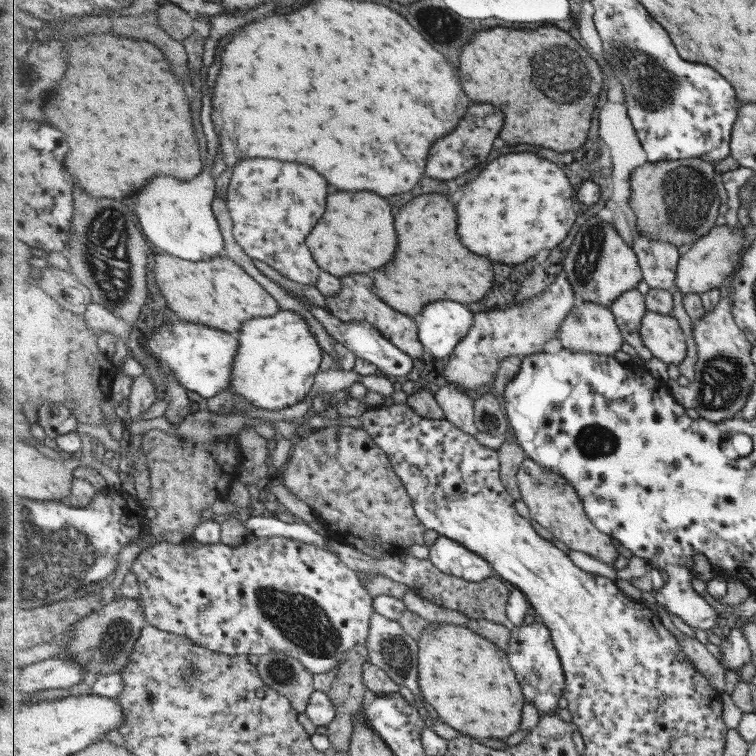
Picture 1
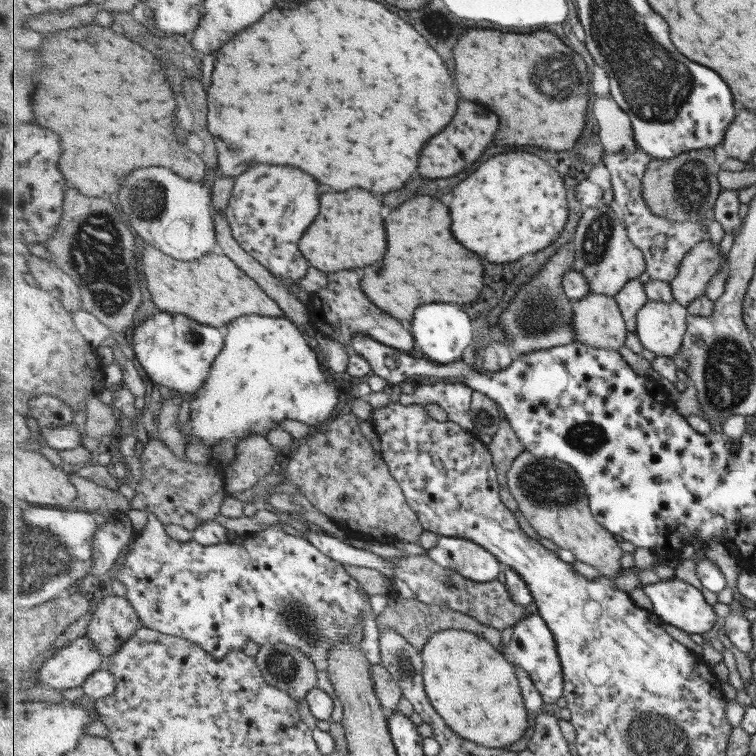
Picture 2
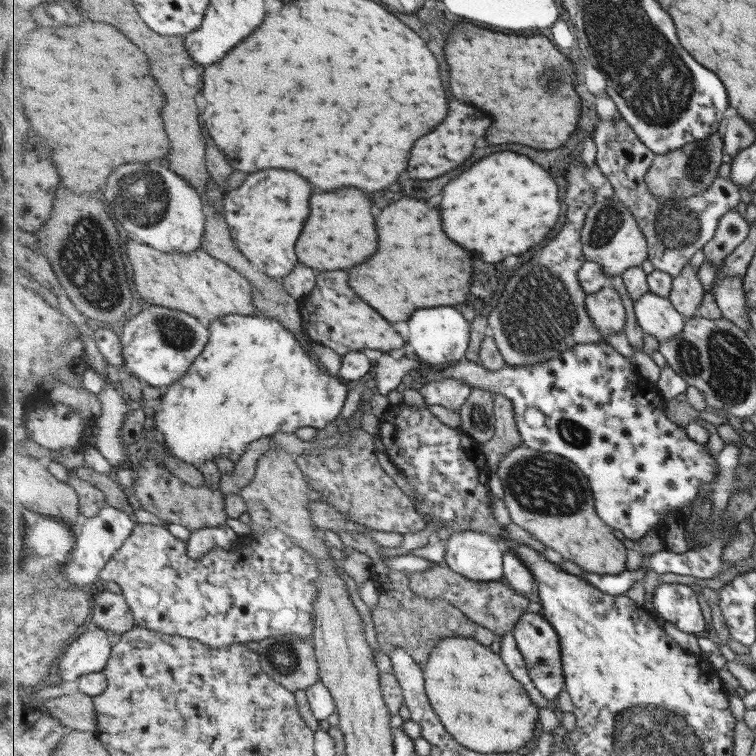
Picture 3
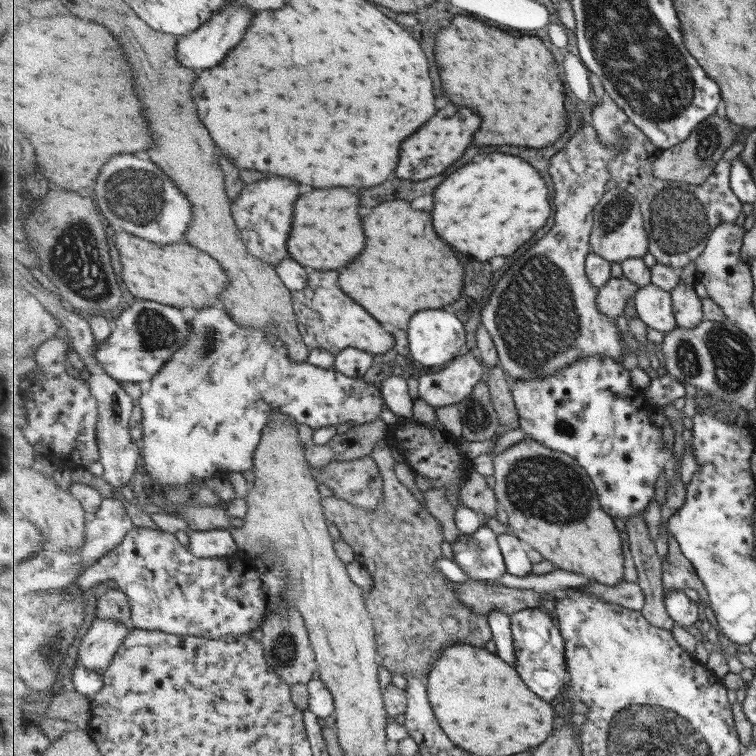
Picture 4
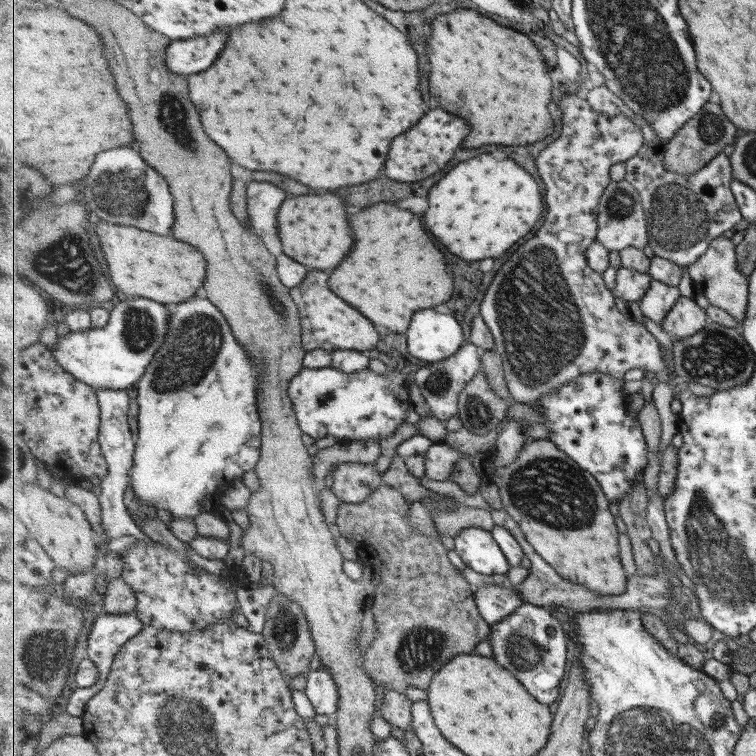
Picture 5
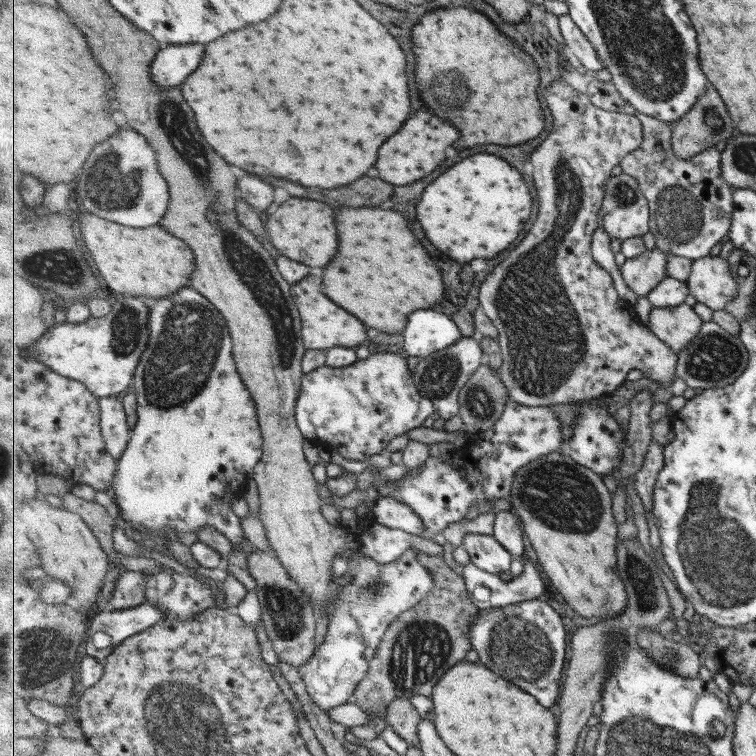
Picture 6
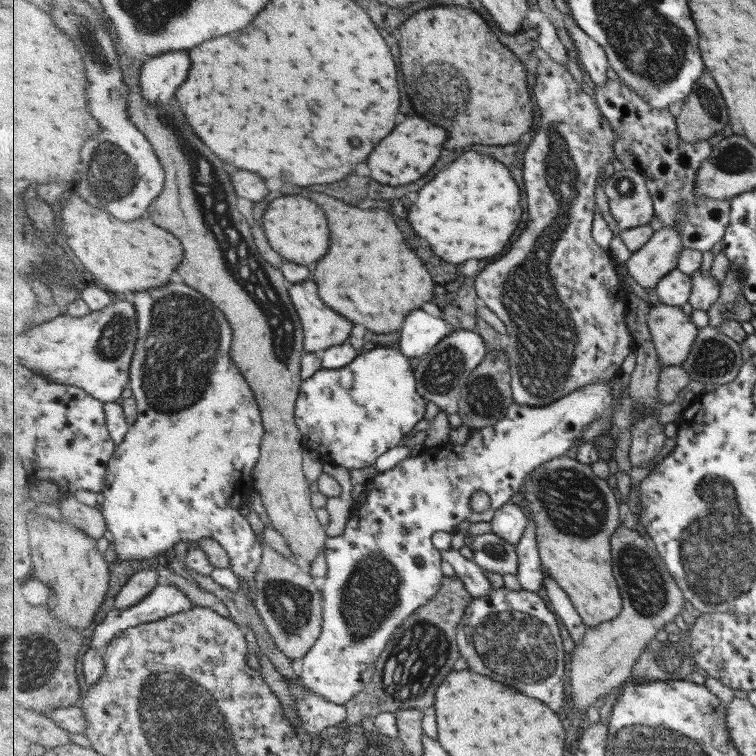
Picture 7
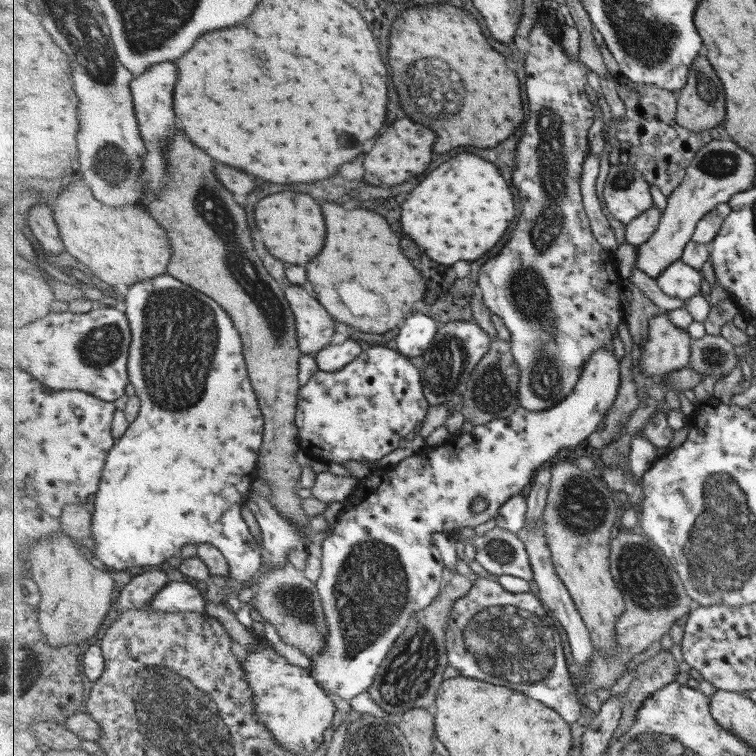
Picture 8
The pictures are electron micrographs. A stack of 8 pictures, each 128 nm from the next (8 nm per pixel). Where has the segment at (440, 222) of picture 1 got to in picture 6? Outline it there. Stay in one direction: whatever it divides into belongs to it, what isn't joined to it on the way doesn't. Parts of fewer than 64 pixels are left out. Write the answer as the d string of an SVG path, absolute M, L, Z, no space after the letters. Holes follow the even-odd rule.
M337 203L329 204L335 212L335 226L339 232L339 239L343 239L343 252L335 256L335 264L329 264L323 276L323 284L327 288L327 296L337 304L343 304L349 312L355 312L369 328L383 330L387 334L395 334L405 330L409 314L419 308L431 308L439 304L445 296L445 282L437 262L431 258L427 248L415 238L413 230L409 228L407 218L395 210L381 210L381 208L348 208L338 207Z

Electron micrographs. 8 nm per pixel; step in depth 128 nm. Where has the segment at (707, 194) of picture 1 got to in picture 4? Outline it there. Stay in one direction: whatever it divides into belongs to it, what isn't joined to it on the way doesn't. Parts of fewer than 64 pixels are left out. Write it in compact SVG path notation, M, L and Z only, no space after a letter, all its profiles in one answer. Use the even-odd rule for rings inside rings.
M710 116L703 121L692 133L690 138L676 144L675 147L663 151L661 158L655 162L654 175L661 180L674 180L689 184L705 184L718 167L719 161L723 160L723 154L727 148L731 148L736 140L734 126L721 116Z

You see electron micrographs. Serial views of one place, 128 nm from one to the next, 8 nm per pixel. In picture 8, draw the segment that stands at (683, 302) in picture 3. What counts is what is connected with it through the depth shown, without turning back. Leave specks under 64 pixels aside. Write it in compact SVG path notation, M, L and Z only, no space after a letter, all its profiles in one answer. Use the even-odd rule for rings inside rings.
M667 311L650 320L648 342L641 351L639 369L646 376L661 376L689 366L693 339L679 328Z

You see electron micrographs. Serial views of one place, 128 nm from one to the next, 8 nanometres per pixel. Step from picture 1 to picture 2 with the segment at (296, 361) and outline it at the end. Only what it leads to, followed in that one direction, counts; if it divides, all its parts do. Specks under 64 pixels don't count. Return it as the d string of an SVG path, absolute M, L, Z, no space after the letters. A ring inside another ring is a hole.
M245 315L238 317L231 324L225 326L222 332L226 336L226 346L216 360L210 378L199 392L195 392L195 399L186 402L184 416L180 419L180 427L187 436L194 434L209 447L219 444L227 438L247 438L253 433L265 435L277 428L282 420L295 419L308 425L329 418L339 404L337 379L325 368L319 355L309 346L307 337L302 329L287 316L270 317L261 315ZM191 411L189 419L185 412Z

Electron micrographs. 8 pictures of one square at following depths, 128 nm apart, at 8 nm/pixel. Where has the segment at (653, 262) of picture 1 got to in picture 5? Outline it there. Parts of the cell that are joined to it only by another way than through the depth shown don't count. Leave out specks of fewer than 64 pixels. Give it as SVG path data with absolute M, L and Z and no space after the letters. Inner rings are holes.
M604 85L591 89L587 94L586 100L595 112L628 116L635 120L644 131L645 144L638 156L626 163L625 179L635 186L642 196L646 216L649 218L650 246L655 256L667 258L689 268L690 265L697 263L706 254L710 249L712 240L718 239L723 232L735 228L741 220L745 219L742 215L742 210L739 208L737 198L732 191L732 183L735 176L734 166L729 156L725 156L723 153L719 154L705 168L697 172L680 174L679 172L667 170L664 164L665 156L663 156L667 142L658 135L658 132L642 116L631 110L624 100L621 100L619 96Z

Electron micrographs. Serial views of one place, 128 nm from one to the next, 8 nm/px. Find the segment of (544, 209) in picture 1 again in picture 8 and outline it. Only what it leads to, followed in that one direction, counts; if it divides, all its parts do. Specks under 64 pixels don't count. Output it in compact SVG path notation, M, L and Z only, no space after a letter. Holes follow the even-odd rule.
M459 154L429 174L403 206L407 234L439 264L479 260L491 252L517 218L513 190L501 170L481 156Z

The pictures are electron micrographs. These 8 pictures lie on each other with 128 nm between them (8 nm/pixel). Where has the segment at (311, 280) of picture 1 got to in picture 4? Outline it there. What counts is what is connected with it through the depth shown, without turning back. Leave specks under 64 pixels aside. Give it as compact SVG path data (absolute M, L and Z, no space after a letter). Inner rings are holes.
M271 178L269 182L259 184L247 183L238 199L232 201L234 219L242 232L242 239L246 241L247 250L259 260L275 265L286 258L290 258L287 250L293 230L293 216L295 216L295 202L299 200L299 182L291 178Z

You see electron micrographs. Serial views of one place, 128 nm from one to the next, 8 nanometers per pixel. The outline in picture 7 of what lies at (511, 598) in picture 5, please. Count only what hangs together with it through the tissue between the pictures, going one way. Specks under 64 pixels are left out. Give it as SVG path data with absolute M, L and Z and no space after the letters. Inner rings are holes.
M529 520L529 524L523 539L517 546L519 556L518 582L522 591L539 592L544 588L545 576L540 550L538 549L537 534L535 534L535 522ZM445 549L436 551L440 553L442 558L449 563L456 571L458 578L466 585L466 589L472 594L472 598L481 598L486 594L491 594L491 586L489 578L487 578L487 571L474 561L467 560L461 552L454 549Z

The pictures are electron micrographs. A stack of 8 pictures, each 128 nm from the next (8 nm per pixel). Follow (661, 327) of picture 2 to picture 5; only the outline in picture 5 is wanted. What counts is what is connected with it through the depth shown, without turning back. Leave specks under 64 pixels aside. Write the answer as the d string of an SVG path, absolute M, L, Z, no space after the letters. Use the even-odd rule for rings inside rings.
M653 279L646 296L640 301L642 314L661 325L670 310L679 302L681 290L664 282Z

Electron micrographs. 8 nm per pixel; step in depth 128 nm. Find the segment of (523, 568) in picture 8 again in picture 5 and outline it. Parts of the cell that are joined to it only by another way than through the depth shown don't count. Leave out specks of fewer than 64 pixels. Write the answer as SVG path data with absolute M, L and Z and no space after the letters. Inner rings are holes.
M465 528L455 542L454 550L472 570L487 576L509 572L511 564L489 530Z

